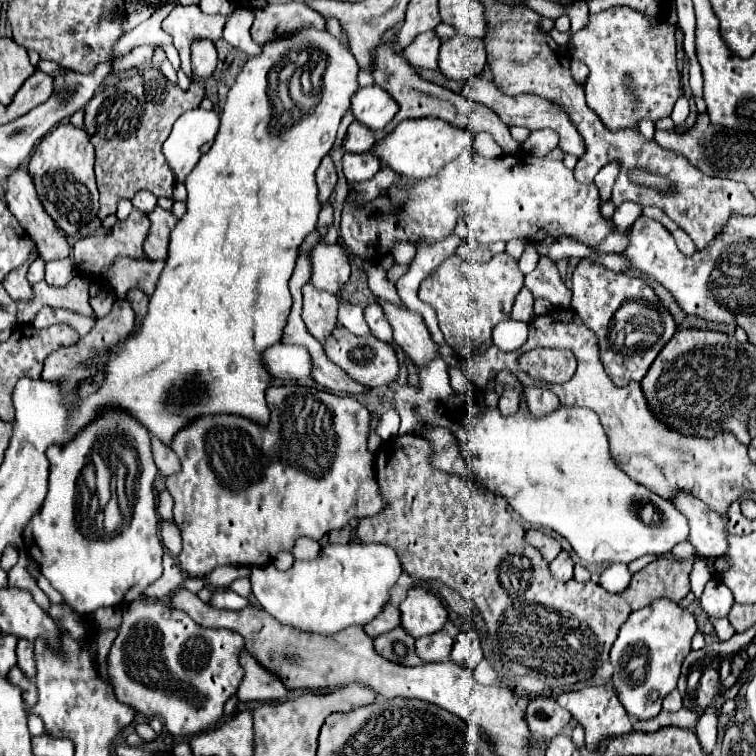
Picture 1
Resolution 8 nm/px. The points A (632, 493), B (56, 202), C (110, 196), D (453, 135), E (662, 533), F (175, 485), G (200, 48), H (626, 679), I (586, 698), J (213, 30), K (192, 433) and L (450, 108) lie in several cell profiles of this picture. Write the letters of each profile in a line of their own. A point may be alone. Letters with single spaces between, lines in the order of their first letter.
A E
B
C
D
F K
G
H
I
J
L

